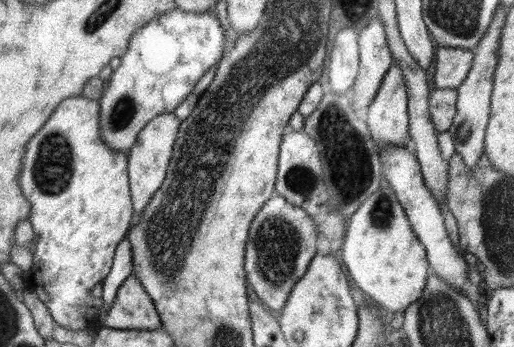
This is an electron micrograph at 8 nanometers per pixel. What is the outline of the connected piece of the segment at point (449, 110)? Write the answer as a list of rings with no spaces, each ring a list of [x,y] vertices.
[[[438,89],[431,91],[429,114],[438,133],[447,132],[456,117],[457,93],[455,89]]]

